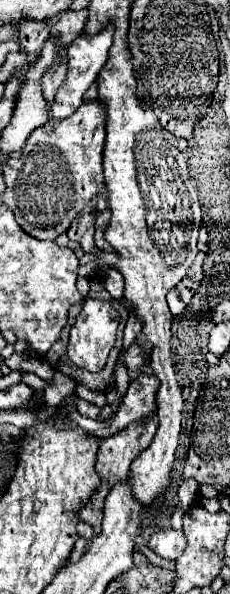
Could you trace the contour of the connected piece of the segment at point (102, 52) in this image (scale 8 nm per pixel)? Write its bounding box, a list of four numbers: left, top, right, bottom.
[49,25,113,119]

